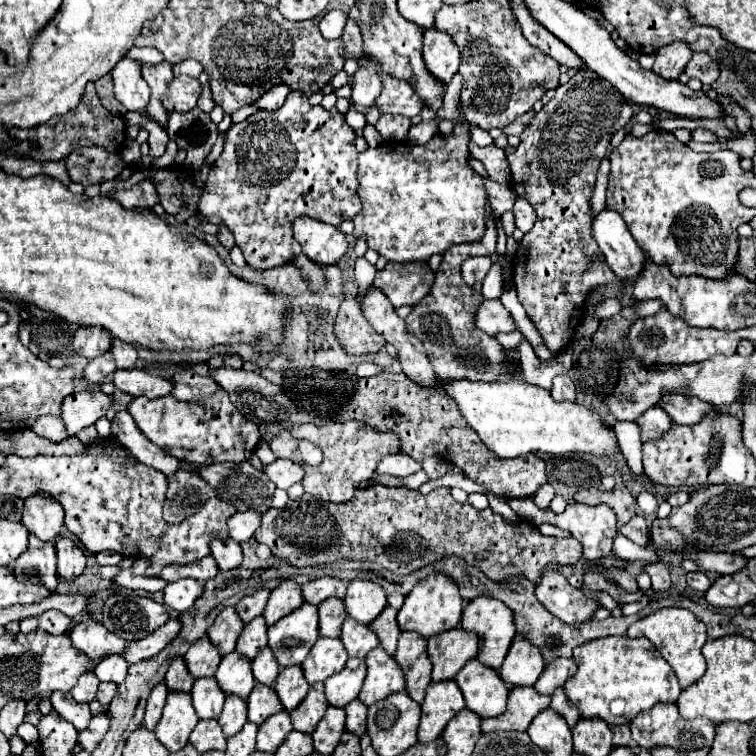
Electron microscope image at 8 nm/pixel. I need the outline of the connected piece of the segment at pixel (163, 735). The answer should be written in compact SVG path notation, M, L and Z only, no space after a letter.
M170 692L166 698L166 706L154 734L170 752L182 750L188 744L190 732L198 724L198 716L190 702L190 694L180 692Z

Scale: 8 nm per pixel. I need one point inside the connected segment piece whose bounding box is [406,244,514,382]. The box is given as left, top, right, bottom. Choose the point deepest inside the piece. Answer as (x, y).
(443, 321)

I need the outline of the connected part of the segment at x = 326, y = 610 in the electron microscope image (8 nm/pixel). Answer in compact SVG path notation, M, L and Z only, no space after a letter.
M336 598L324 600L324 604L318 606L318 616L320 616L320 624L318 624L320 636L338 638L342 632L342 622L346 618L342 600L336 600Z

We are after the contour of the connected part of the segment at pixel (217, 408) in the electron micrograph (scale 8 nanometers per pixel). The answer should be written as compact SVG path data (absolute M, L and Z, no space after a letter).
M224 390L214 392L206 402L180 402L176 398L146 398L138 396L128 404L128 412L132 414L138 430L156 446L168 450L178 460L210 466L216 462L234 462L240 464L252 456L260 442L258 424L244 418L238 408L230 402Z

